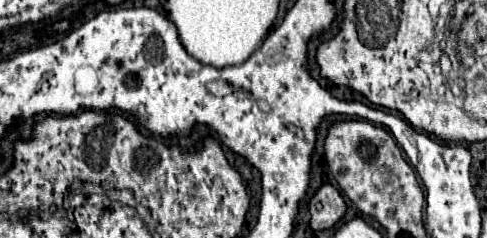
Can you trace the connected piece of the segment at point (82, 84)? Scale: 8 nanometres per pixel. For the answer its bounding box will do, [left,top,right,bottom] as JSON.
[73,65,105,95]

